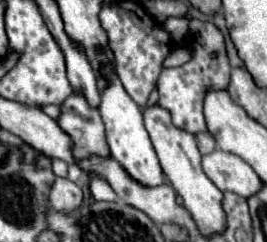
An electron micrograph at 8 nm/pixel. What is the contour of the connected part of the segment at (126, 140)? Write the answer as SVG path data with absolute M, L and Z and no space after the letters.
M100 65L100 75L106 79L106 87L102 91L102 103L100 103L100 115L106 127L106 141L110 147L110 153L114 159L118 159L122 163L122 167L140 183L148 185L148 187L156 187L160 183L164 183L164 175L162 175L162 167L160 161L156 157L156 151L150 143L150 135L144 127L142 121L142 111L140 107L130 99L130 95L124 91L116 71L112 65Z

